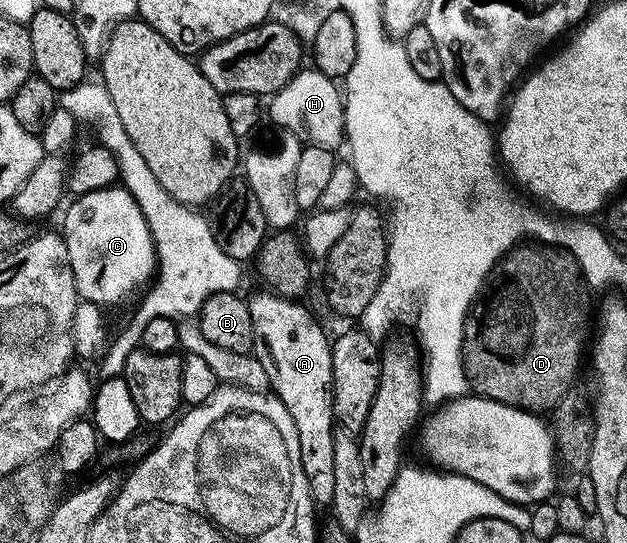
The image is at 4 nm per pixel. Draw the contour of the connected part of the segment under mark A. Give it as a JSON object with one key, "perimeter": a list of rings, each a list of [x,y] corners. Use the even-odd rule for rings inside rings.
{"perimeter":[[[260,288],[253,298],[247,299],[247,304],[256,337],[254,356],[262,368],[266,368],[271,393],[286,404],[286,412],[290,412],[290,420],[294,420],[294,428],[298,428],[298,456],[302,456],[302,472],[306,472],[306,484],[310,488],[312,501],[317,507],[331,507],[334,500],[333,455],[337,424],[332,407],[332,343],[329,335],[324,335],[323,328],[312,323],[303,301],[282,298],[270,289]]]}

